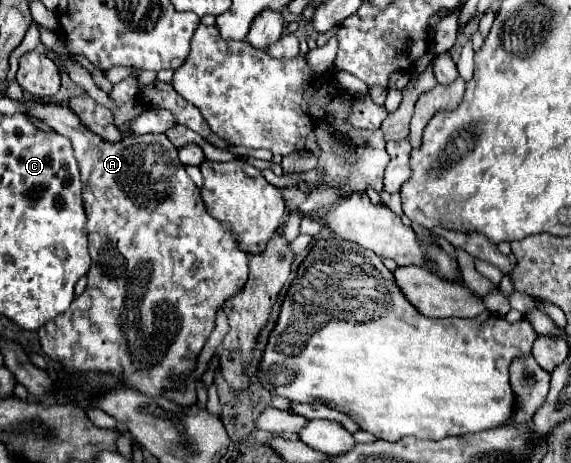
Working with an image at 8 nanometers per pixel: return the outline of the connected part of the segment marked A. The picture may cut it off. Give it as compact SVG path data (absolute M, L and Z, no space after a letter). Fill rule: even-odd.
M30 102L28 114L58 134L68 136L74 146L84 184L82 202L88 218L86 228L92 256L84 294L74 298L68 312L38 330L42 350L50 360L66 368L110 372L136 392L162 396L164 388L174 386L172 374L190 374L194 370L196 356L214 330L216 310L246 284L248 256L238 248L234 236L208 214L200 190L178 158L178 148L166 134L126 136L112 144L84 128L78 116L64 104Z

